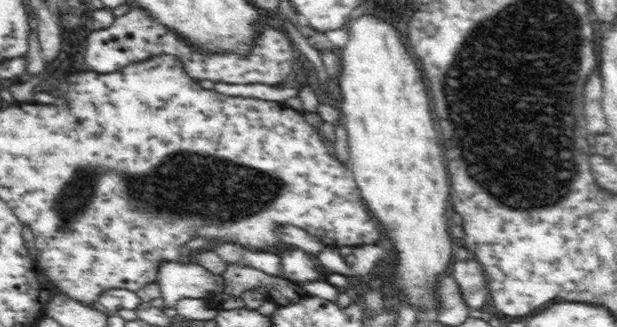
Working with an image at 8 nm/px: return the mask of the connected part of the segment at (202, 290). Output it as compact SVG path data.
M181 260L159 264L159 274L154 282L159 283L162 306L174 308L177 301L182 298L211 299L218 293L224 292L223 288L225 288L221 275L211 273L198 263L182 263Z

